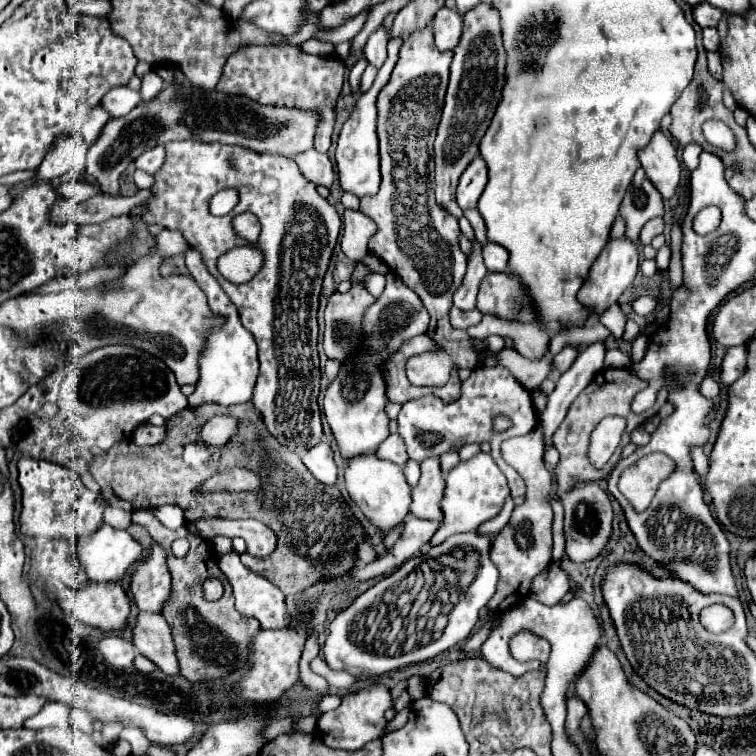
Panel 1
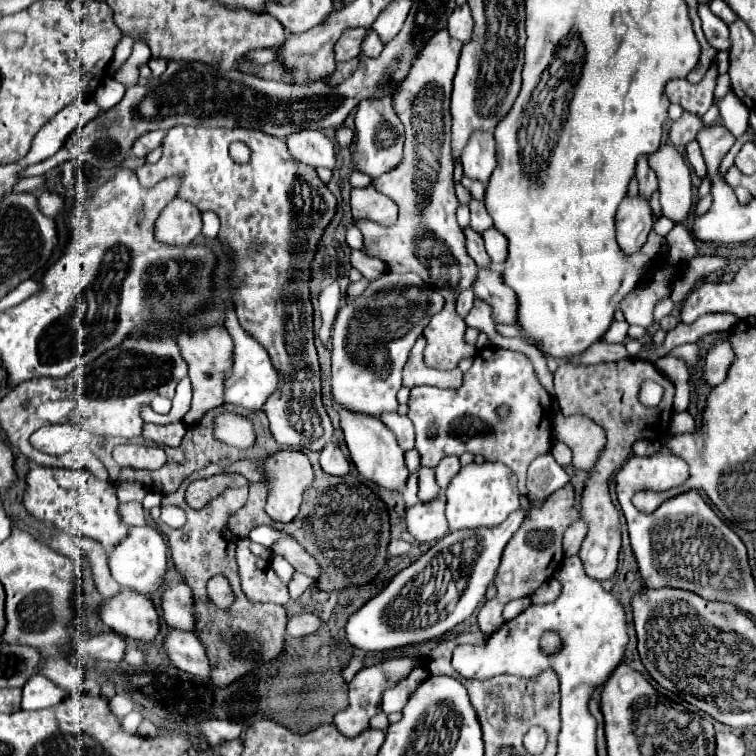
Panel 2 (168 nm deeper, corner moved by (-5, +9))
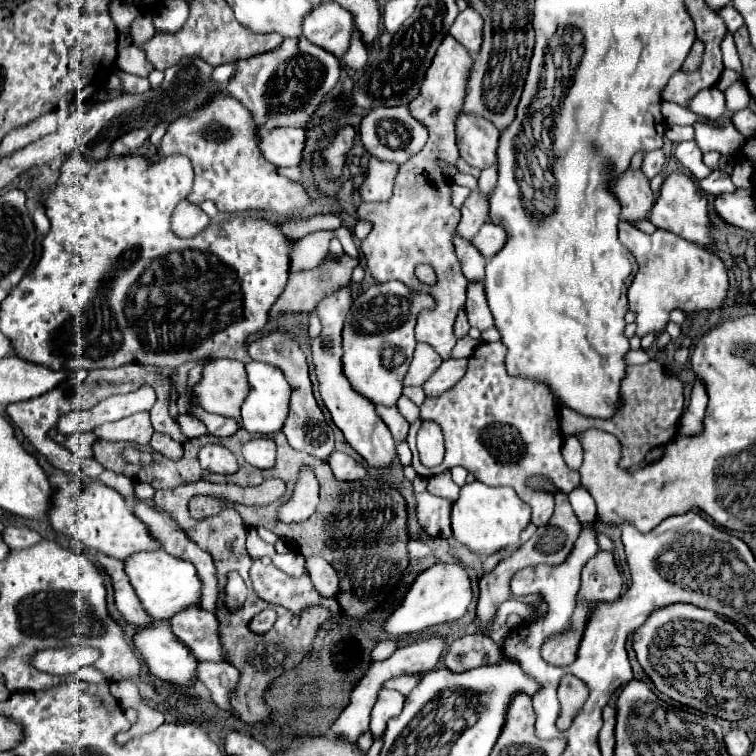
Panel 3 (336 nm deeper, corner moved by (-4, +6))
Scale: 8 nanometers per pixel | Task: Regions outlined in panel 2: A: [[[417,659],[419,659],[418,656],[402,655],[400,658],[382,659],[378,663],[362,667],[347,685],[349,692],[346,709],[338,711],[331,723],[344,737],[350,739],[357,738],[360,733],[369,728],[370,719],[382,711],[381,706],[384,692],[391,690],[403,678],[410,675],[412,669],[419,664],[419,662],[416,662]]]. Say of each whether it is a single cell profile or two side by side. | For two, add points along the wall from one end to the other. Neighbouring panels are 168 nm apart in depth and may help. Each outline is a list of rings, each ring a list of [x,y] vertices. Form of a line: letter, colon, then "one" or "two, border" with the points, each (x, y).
A: one

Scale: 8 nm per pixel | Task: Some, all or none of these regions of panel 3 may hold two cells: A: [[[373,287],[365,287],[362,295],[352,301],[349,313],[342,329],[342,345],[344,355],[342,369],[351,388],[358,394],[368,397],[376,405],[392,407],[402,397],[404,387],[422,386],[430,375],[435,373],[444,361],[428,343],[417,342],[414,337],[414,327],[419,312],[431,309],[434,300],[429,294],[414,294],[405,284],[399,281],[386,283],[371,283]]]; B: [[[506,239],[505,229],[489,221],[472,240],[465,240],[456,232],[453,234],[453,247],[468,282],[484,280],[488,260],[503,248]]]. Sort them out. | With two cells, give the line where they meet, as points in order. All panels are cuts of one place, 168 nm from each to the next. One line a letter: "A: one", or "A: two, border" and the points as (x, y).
A: two, border (418, 342), (415, 345), (408, 368), (402, 378), (404, 386)
B: two, border (470, 240), (470, 243), (487, 260)

